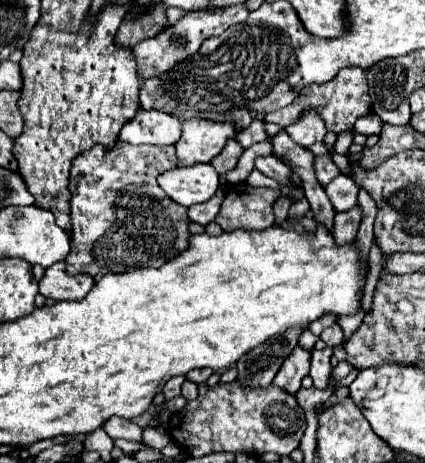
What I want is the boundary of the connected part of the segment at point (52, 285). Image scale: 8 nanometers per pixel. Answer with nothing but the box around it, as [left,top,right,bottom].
[39,262,95,300]

